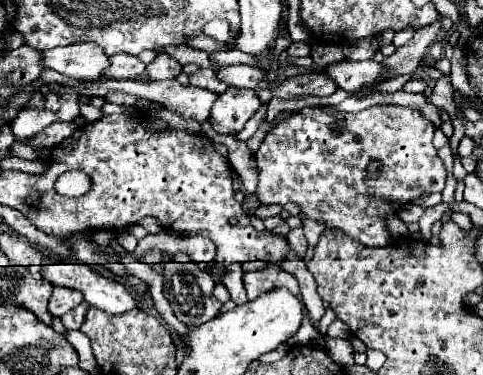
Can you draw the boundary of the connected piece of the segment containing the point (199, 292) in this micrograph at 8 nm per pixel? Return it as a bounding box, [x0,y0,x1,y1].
[163,261,223,325]

